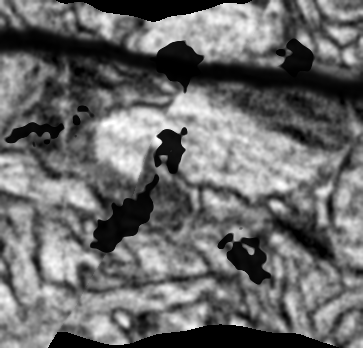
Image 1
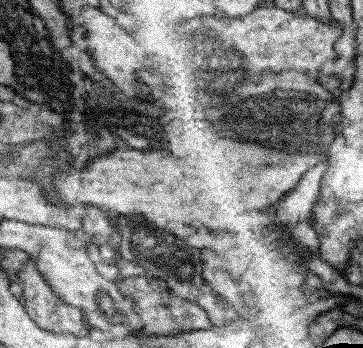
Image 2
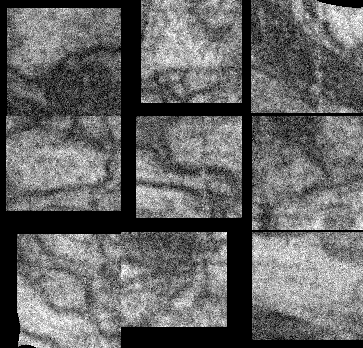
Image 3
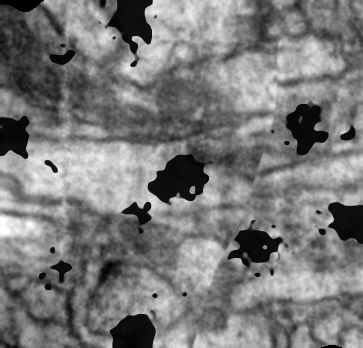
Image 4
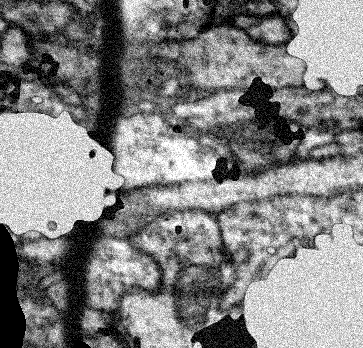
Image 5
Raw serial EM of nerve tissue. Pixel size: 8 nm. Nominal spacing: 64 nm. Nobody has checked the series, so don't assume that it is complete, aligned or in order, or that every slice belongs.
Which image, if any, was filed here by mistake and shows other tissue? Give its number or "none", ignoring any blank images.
none

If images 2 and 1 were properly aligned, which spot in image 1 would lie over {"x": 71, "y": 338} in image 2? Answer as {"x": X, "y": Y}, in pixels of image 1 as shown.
{"x": 55, "y": 314}

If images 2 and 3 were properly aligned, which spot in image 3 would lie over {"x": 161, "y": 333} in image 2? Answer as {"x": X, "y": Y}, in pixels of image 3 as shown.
{"x": 281, "y": 192}

